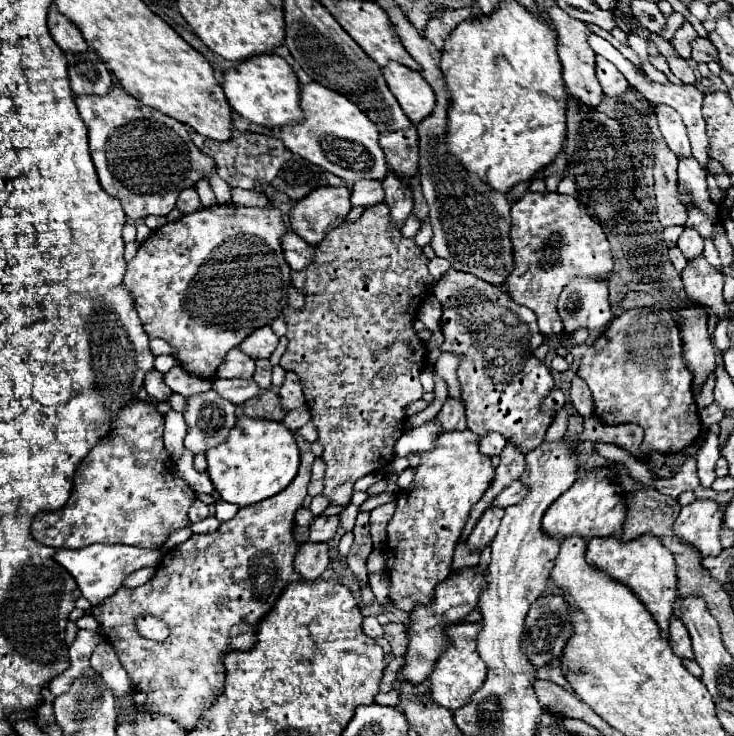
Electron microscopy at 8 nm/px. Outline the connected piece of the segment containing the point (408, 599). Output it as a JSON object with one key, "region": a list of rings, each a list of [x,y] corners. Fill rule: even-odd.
{"region":[[[471,430],[443,432],[431,452],[421,454],[413,482],[399,492],[397,510],[387,524],[383,554],[391,578],[389,596],[399,610],[411,612],[415,604],[425,604],[431,588],[451,572],[455,544],[469,520],[469,512],[489,488],[495,468],[489,456],[477,450],[479,436]]]}

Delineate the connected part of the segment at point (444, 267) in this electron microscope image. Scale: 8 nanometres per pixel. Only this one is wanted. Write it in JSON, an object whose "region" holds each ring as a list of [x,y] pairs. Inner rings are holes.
{"region":[[[437,256],[429,262],[429,272],[431,272],[431,276],[433,276],[435,282],[439,282],[439,278],[441,278],[449,268],[451,268],[451,264],[449,264],[447,260],[443,260],[443,258],[437,258]]]}

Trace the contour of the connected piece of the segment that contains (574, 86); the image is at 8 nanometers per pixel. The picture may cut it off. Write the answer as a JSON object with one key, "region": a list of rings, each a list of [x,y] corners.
{"region":[[[551,6],[547,10],[547,16],[549,16],[549,20],[551,20],[551,24],[557,32],[557,52],[559,52],[561,64],[563,64],[563,80],[565,80],[569,94],[579,98],[587,106],[597,106],[603,100],[603,90],[601,90],[601,86],[597,84],[597,78],[595,78],[595,52],[587,44],[589,28],[581,20],[571,18],[559,6]]]}

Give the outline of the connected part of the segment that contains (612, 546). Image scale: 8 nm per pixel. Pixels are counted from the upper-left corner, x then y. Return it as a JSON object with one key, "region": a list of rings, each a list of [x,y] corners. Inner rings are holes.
{"region":[[[641,536],[629,542],[621,542],[619,538],[593,538],[587,542],[587,564],[599,568],[613,580],[625,584],[651,612],[655,622],[659,624],[663,638],[669,636],[669,620],[673,616],[673,604],[677,598],[677,576],[675,576],[675,560],[673,554],[653,536]]]}

